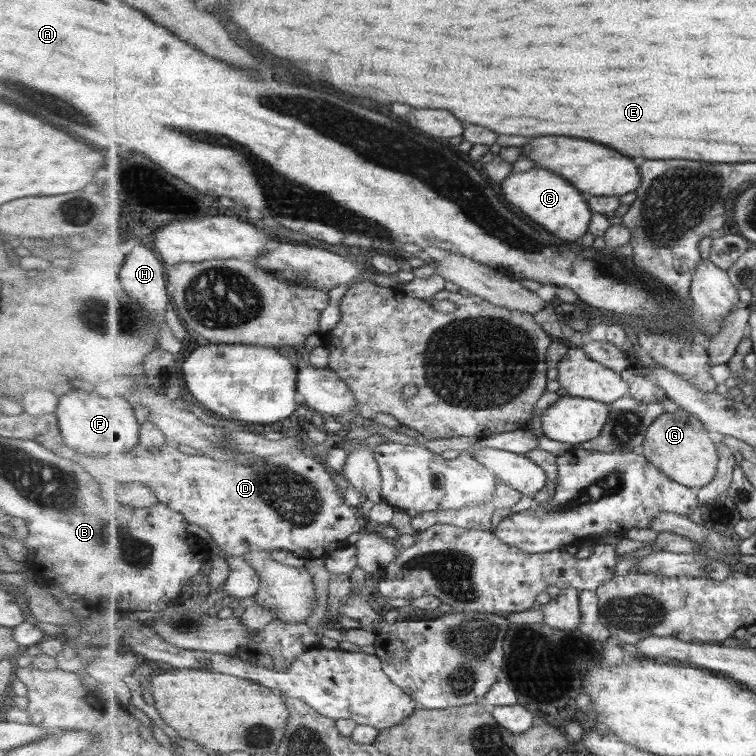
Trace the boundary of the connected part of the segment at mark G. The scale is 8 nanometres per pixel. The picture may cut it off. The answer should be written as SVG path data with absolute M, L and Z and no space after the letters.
M677 407L674 413L663 413L647 429L640 451L671 480L696 491L713 482L720 464L719 450L704 422L682 407Z

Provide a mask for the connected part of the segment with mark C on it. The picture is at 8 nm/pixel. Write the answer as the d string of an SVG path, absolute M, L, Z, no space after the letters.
M537 167L525 172L511 173L501 184L502 194L513 208L519 208L533 222L543 226L563 243L578 245L582 236L589 233L593 211L585 194L565 177Z

